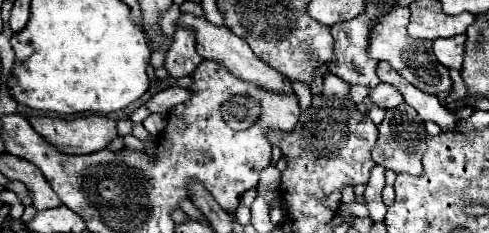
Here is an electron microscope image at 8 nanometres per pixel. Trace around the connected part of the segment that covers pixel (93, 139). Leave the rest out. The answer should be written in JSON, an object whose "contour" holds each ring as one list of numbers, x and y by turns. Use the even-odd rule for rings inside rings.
{"contour":[[31,116,31,126,65,154,89,154,105,150,117,138,117,122,105,116,83,116,75,120]]}

